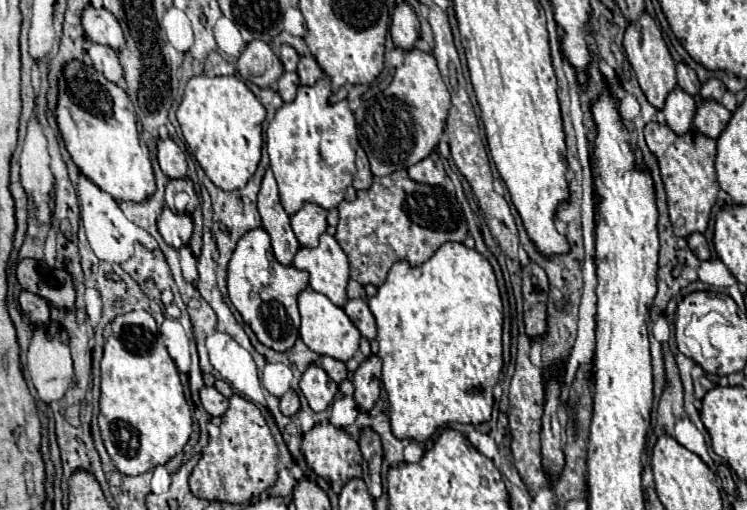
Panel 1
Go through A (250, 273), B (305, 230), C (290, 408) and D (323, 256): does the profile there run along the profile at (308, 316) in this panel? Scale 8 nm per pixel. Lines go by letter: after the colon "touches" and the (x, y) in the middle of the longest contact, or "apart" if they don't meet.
A: touches (298, 310)
B: apart
C: apart
D: touches (325, 296)

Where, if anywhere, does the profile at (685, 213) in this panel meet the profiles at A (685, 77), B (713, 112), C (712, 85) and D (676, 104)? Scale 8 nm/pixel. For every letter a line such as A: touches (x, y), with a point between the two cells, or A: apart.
A: apart
B: touches (703, 133)
C: apart
D: touches (674, 130)

